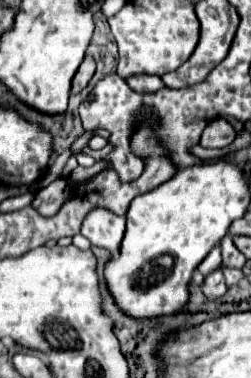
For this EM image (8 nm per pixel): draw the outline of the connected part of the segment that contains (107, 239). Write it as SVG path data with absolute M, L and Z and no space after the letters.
M92 208L86 214L80 232L94 246L102 246L110 254L118 254L118 248L124 236L124 224L126 224L124 216L118 216L118 214L114 216L110 214L110 210L102 210L102 208Z

